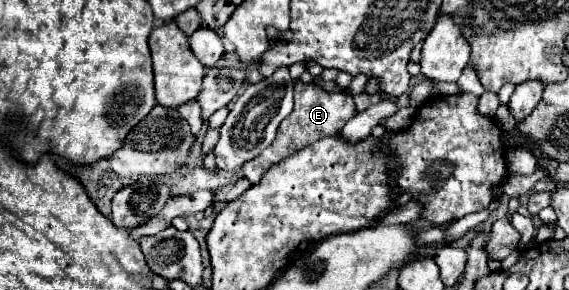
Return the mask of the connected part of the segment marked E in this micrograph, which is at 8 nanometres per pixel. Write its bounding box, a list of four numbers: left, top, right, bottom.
[244,80,356,184]

